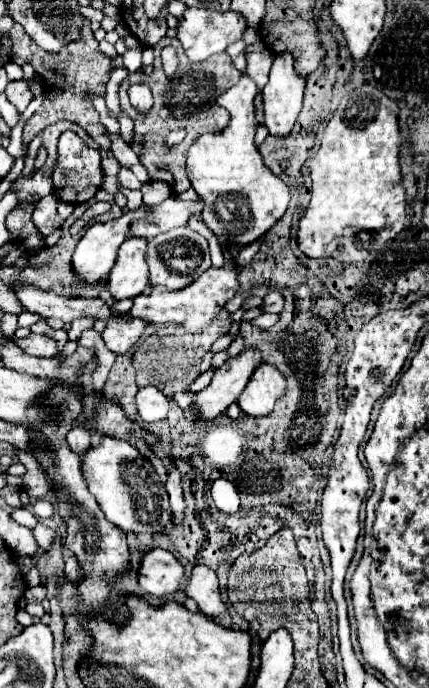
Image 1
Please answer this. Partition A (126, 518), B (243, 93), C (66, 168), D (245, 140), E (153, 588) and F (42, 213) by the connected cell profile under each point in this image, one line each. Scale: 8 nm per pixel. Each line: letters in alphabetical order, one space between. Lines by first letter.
A
B D
C
E
F

